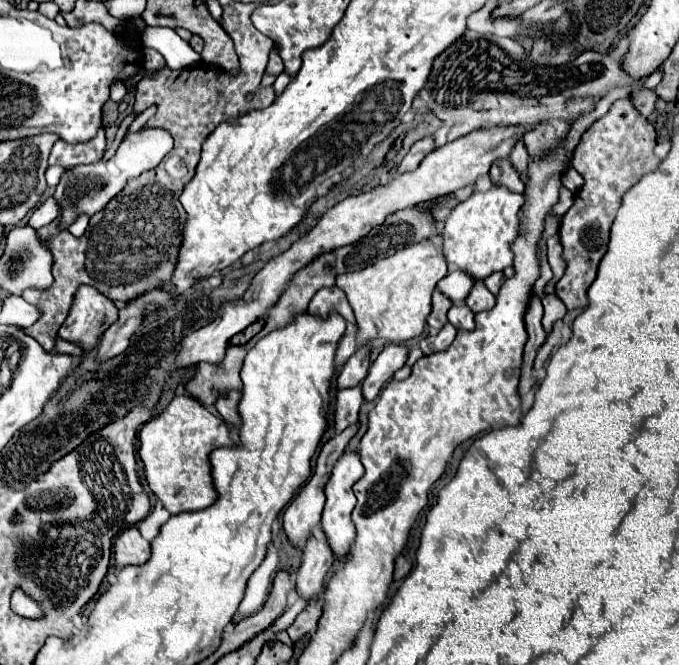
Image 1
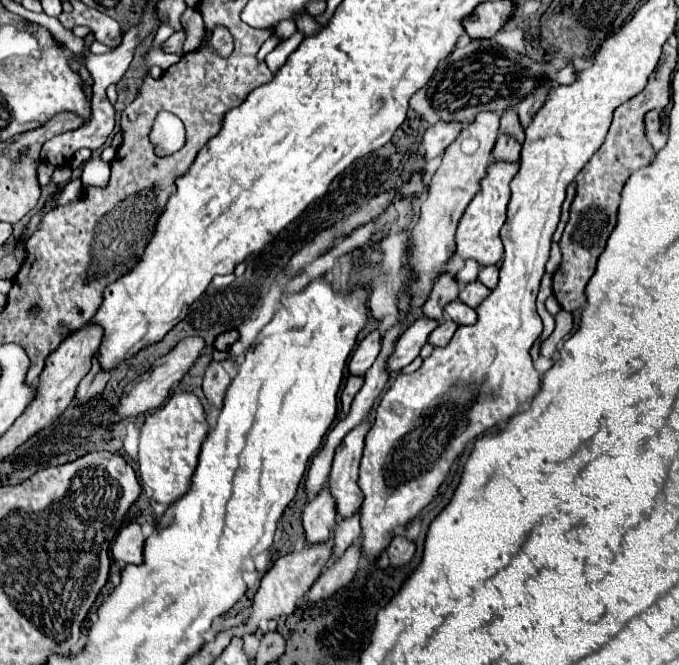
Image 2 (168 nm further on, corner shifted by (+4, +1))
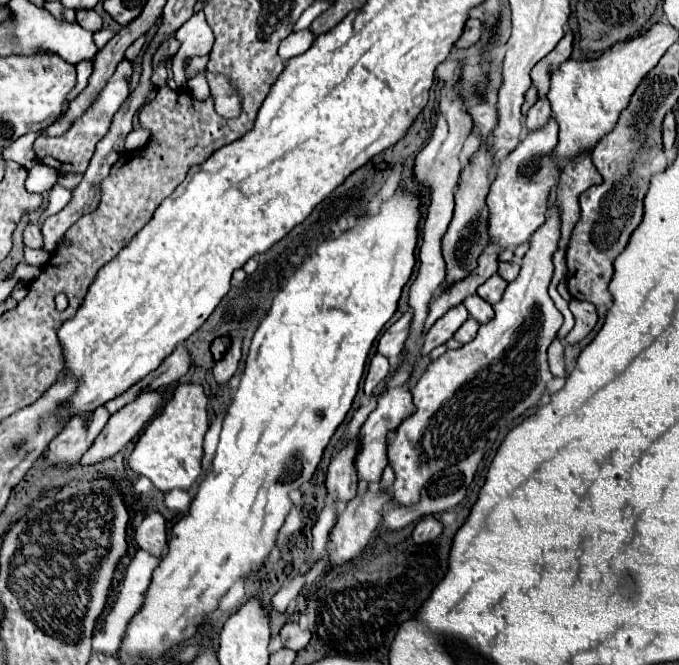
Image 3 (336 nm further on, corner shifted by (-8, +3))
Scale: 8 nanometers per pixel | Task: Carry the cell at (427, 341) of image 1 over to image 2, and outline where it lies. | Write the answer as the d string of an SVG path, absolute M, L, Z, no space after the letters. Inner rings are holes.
M450 318L442 320L442 324L428 336L428 344L432 344L432 346L446 346L452 340L456 328L458 328L458 324L452 322Z

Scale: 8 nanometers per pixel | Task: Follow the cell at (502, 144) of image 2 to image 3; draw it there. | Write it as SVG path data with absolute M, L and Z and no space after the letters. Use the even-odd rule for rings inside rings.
M538 98L536 104L530 108L528 116L526 116L526 128L528 130L536 130L536 128L542 128L544 122L548 122L552 114L552 108L548 106L548 98Z

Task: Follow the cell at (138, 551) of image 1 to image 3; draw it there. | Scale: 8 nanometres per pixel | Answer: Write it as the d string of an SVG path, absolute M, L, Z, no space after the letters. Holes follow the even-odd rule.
M148 512L146 518L136 528L136 542L142 550L148 550L152 556L162 556L166 548L166 520L160 512Z

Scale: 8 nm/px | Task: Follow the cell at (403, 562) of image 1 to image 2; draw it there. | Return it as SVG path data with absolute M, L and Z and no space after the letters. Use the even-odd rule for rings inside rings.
M394 536L394 540L390 542L390 546L388 546L388 556L390 556L390 564L394 566L394 568L398 568L398 566L402 566L402 564L408 564L410 560L412 560L412 556L414 556L414 544L410 542L410 540L406 540L404 536Z

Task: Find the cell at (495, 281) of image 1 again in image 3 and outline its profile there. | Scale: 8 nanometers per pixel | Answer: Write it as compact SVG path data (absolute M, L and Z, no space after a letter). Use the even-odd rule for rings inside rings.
M500 262L498 264L498 274L508 282L512 282L518 276L518 270L520 270L520 266L516 262Z

